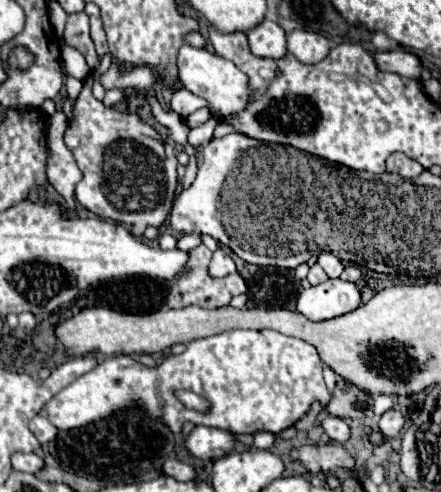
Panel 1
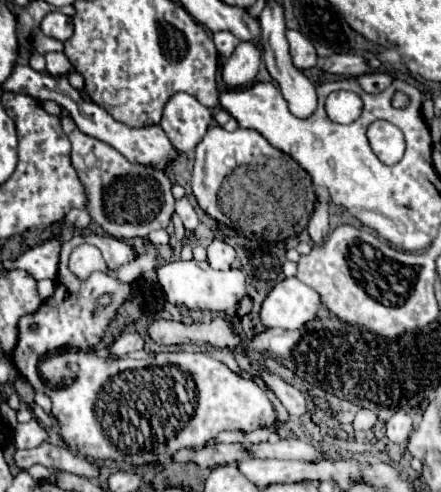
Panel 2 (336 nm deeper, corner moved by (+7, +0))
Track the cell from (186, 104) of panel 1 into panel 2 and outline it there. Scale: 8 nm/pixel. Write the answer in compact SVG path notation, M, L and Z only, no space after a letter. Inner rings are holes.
M179 92L167 100L159 126L177 150L189 154L205 136L211 120L213 116L209 108L201 106L197 98Z

